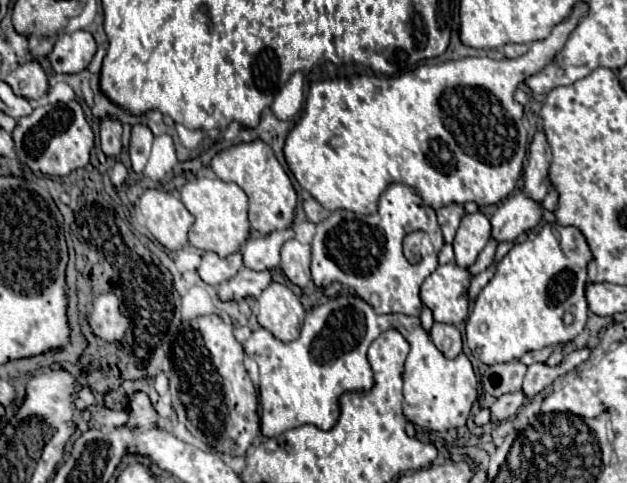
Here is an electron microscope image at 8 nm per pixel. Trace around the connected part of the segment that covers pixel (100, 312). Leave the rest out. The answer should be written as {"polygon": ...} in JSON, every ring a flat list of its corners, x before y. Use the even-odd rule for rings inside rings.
{"polygon":[[103,293,93,299,93,311,87,321,93,335,107,343,123,341,125,333,133,329,131,319,123,313,123,301,113,293]]}

